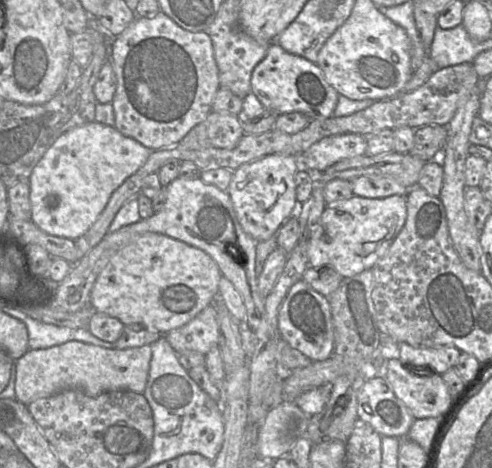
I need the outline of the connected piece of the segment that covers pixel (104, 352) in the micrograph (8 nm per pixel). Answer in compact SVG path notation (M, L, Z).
M72 340L46 349L29 349L16 361L16 400L28 406L33 401L65 390L80 390L90 397L110 391L143 393L149 376L151 345L107 349Z

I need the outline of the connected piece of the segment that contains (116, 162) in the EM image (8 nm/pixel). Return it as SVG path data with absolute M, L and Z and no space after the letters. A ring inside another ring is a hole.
M90 122L80 126L73 127L61 134L55 142L47 149L42 158L38 161L29 177L31 220L44 232L58 237L69 238L72 240L82 236L91 225L97 220L105 206L107 205L112 193L132 174L134 174L147 160L149 154L154 151L133 138L126 137L115 127L108 126L98 122Z

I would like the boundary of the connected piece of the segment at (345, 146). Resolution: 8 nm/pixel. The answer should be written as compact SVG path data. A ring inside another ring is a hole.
M341 134L324 137L297 156L300 166L311 173L324 172L341 160L366 154L366 137Z

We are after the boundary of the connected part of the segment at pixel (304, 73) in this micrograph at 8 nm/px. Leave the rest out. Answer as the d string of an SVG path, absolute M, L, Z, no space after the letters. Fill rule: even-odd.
M276 41L268 45L264 59L254 68L251 92L266 111L277 114L301 112L312 119L333 117L339 94L325 80L316 63L285 51Z

